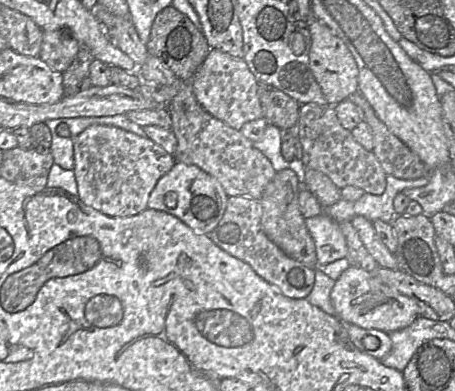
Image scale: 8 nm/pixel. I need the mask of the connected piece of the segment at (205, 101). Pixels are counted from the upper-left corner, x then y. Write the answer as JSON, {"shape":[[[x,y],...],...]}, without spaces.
{"shape":[[[218,49],[209,51],[191,78],[197,103],[211,116],[236,130],[240,130],[247,122],[264,117],[258,97],[258,84],[243,57],[233,57]]]}

